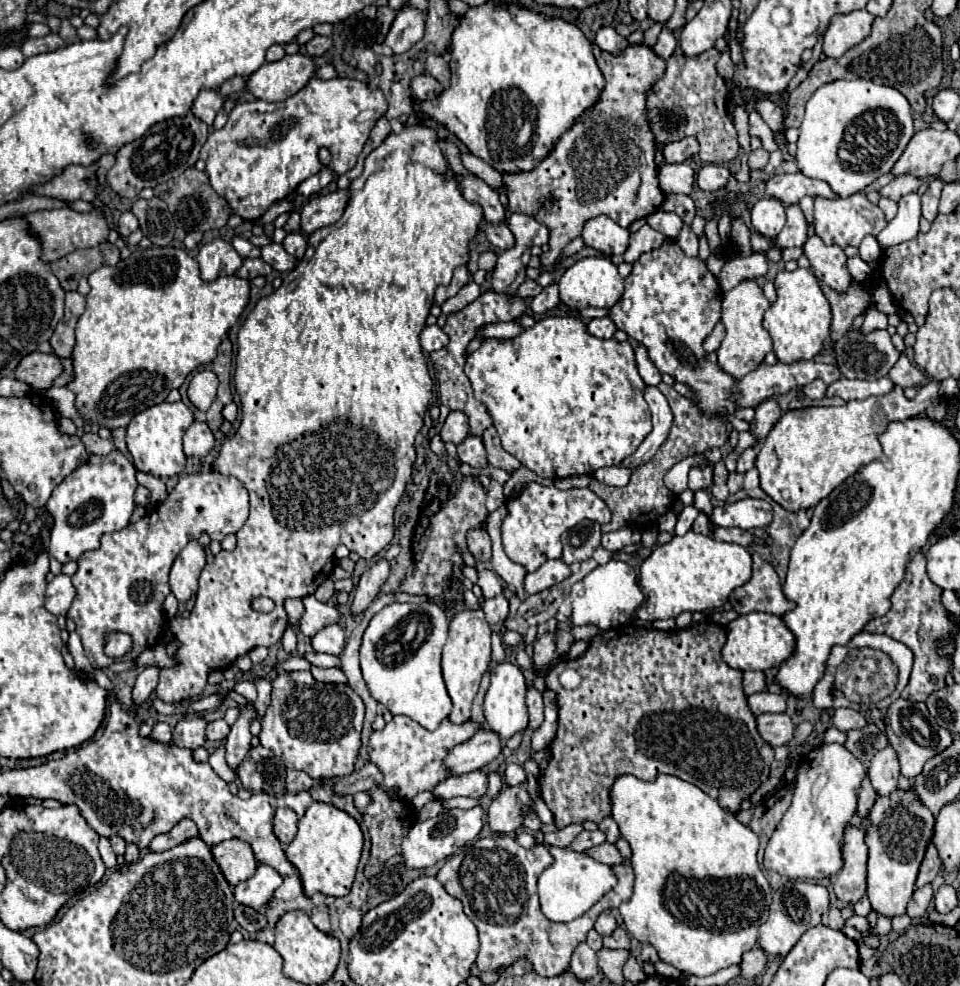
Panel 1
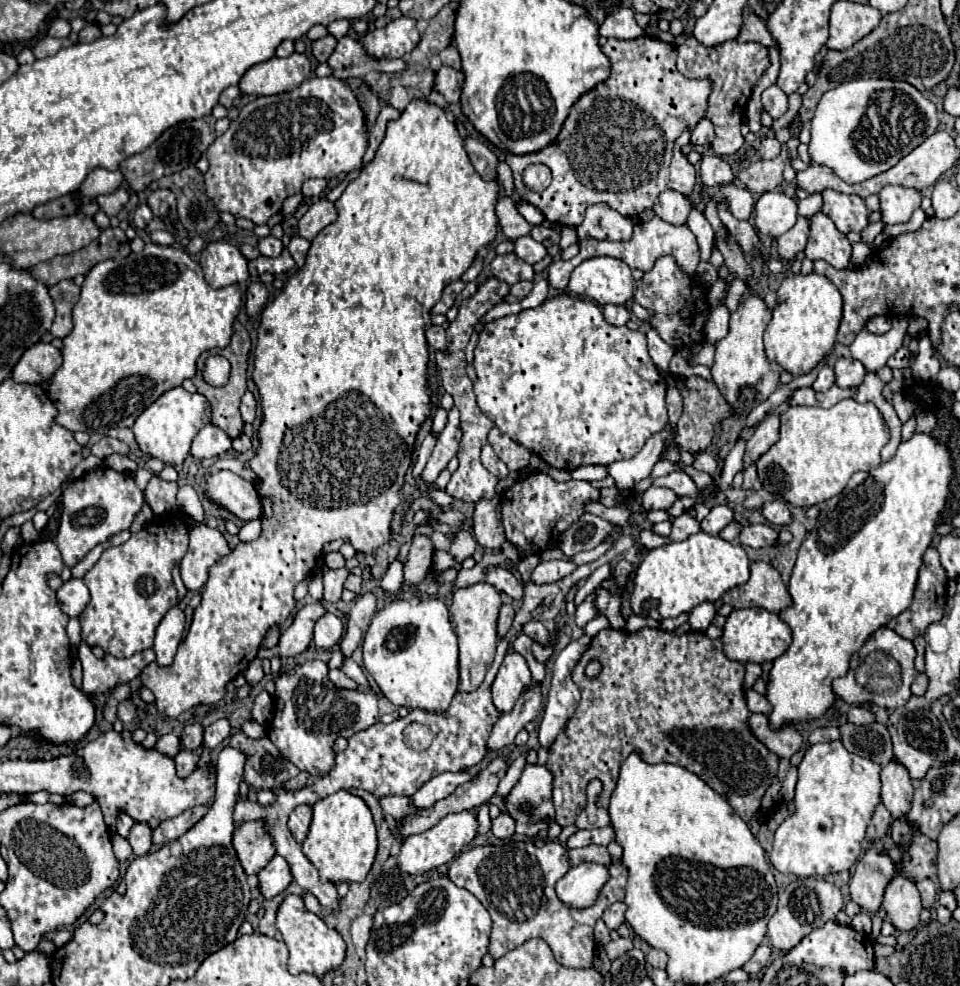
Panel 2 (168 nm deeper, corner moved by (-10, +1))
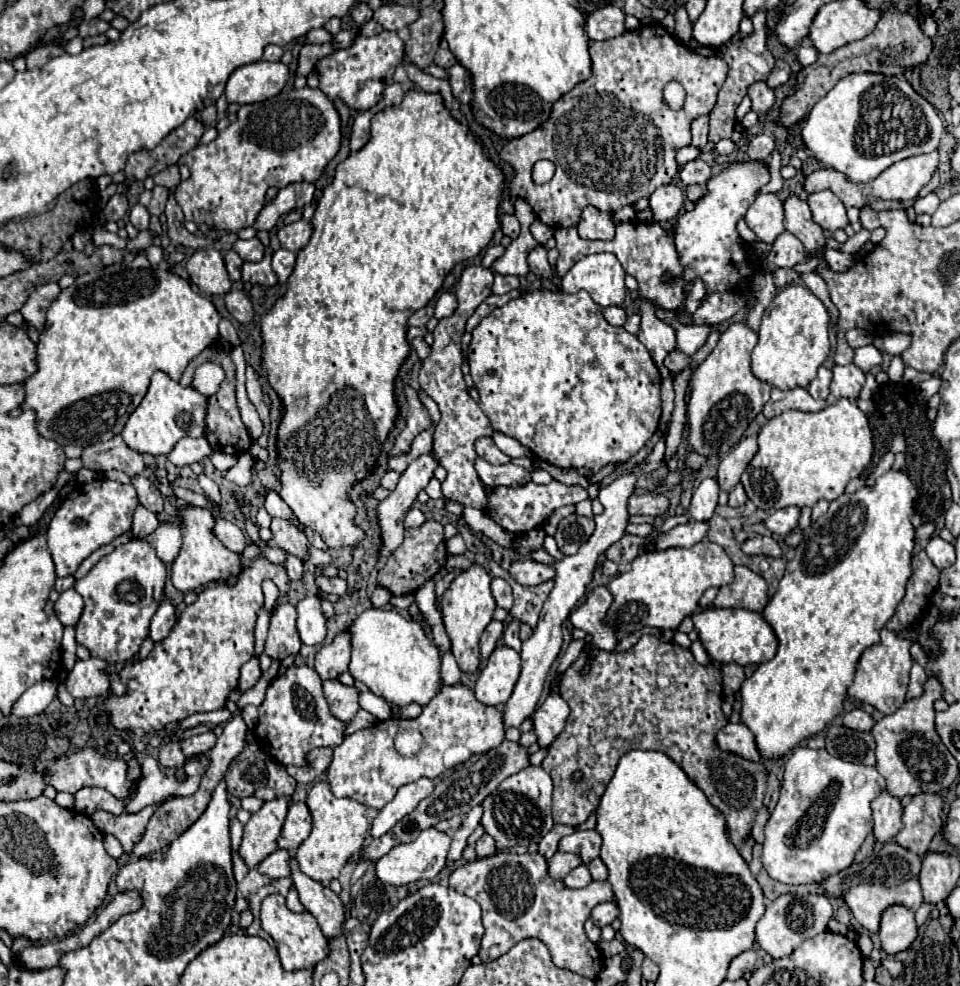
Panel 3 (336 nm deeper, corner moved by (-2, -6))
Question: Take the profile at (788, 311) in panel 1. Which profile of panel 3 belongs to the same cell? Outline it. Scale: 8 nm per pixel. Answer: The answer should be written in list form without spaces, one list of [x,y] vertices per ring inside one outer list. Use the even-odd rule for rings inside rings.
[[[789,284],[777,292],[759,326],[759,342],[753,350],[753,374],[779,390],[807,388],[817,368],[829,356],[829,312],[823,302],[801,284]]]

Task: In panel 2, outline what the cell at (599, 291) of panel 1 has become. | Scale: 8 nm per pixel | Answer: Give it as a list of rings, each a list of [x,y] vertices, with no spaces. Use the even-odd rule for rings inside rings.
[[[593,257],[583,261],[569,279],[569,293],[577,295],[577,297],[585,297],[595,301],[597,305],[603,307],[603,317],[605,321],[611,325],[625,325],[631,317],[629,309],[625,307],[625,303],[633,297],[633,277],[631,277],[631,269],[627,267],[627,263],[615,259],[615,257]]]

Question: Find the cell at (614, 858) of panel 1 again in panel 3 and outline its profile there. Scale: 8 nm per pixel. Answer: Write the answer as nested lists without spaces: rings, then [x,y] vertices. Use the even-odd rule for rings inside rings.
[[[557,852],[553,858],[547,860],[547,864],[549,864],[549,876],[563,880],[575,866],[581,864],[581,860],[579,860],[579,856],[575,856],[575,854]]]

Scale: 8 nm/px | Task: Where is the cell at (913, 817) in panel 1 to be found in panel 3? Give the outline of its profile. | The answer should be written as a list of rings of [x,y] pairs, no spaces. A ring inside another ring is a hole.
[[[891,906],[883,912],[881,918],[881,948],[885,954],[893,956],[907,950],[917,938],[917,926],[913,912],[903,906]]]

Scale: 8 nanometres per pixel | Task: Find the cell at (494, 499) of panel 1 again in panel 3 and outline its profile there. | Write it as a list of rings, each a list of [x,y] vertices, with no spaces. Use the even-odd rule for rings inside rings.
[[[477,458],[475,470],[477,470],[481,482],[485,486],[491,486],[491,488],[495,488],[495,486],[523,486],[531,480],[531,472],[527,472],[525,468],[515,466],[511,462],[495,466],[495,464],[489,464],[483,458]]]

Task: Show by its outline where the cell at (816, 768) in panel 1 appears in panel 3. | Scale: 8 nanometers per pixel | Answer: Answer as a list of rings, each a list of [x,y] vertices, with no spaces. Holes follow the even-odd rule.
[[[797,746],[785,764],[779,800],[765,824],[763,866],[769,872],[769,876],[783,884],[815,884],[847,868],[873,828],[869,804],[883,790],[885,790],[885,778],[873,766],[833,758],[827,750]]]

